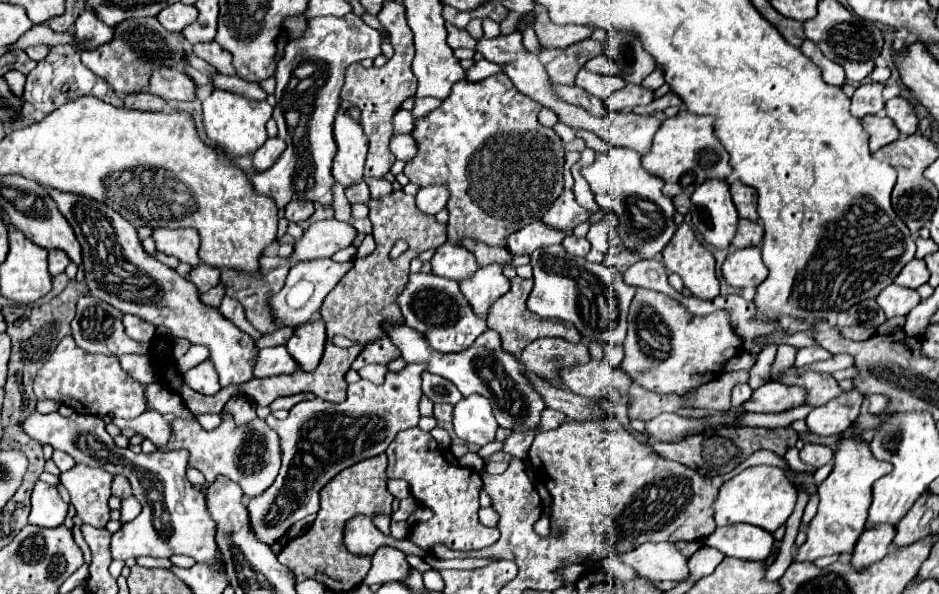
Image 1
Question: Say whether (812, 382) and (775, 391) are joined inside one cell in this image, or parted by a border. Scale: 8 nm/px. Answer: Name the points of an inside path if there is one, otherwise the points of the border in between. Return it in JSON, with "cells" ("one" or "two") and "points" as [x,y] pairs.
{"cells":"two","points":[[780,380],[782,383],[785,383],[786,385],[797,385],[803,387],[807,392],[805,405]]}

